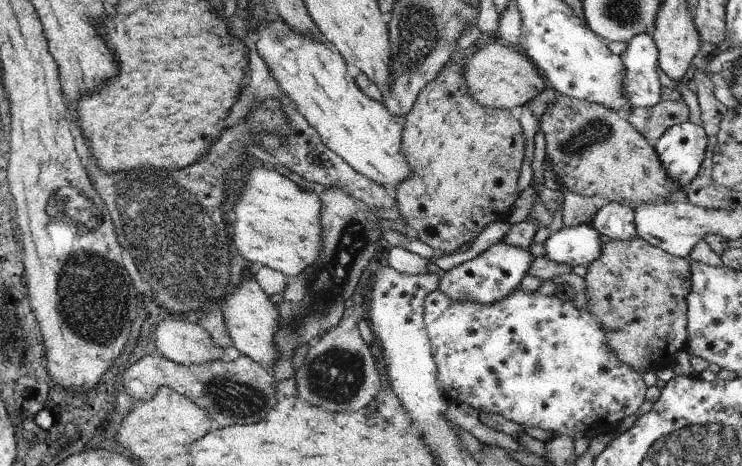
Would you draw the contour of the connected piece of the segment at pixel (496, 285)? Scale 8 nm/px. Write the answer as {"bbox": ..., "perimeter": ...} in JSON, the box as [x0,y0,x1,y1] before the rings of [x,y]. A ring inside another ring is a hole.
{"bbox":[438,241,534,303],"perimeter":[[[504,241],[492,243],[492,246],[472,260],[448,269],[440,277],[438,289],[443,290],[451,299],[472,299],[481,303],[498,302],[520,286],[522,278],[528,274],[534,259],[530,248],[512,246]]]}

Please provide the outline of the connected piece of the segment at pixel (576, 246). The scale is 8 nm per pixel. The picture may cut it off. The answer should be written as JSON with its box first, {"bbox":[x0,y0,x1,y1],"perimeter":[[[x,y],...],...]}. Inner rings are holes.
{"bbox":[544,223,602,268],"perimeter":[[[592,223],[564,227],[553,232],[544,243],[546,256],[557,263],[566,263],[572,268],[582,265],[588,267],[602,250],[601,232]]]}

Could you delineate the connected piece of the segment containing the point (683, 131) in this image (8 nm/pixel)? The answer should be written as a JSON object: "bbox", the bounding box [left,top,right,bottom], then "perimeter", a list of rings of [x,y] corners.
{"bbox":[654,120,707,190],"perimeter":[[[689,120],[665,130],[654,145],[671,181],[684,190],[699,173],[707,146],[706,131]]]}

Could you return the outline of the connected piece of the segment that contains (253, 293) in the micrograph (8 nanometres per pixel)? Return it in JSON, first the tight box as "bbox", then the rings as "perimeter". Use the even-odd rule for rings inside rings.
{"bbox":[216,274,281,370],"perimeter":[[[244,274],[240,288],[234,294],[225,296],[216,309],[220,310],[225,318],[225,323],[235,346],[242,354],[260,363],[266,369],[272,370],[272,366],[281,358],[281,352],[276,346],[275,336],[279,329],[279,306],[270,300],[270,297],[262,290],[258,281],[248,278]]]}

